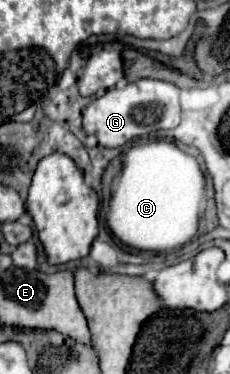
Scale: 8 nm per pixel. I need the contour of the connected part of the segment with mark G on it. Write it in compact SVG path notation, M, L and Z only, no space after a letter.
M124 77L114 88L108 89L104 96L92 100L84 108L84 132L94 134L98 138L98 144L106 148L122 146L128 140L148 132L176 128L180 122L180 88L176 84L152 78L127 83Z

